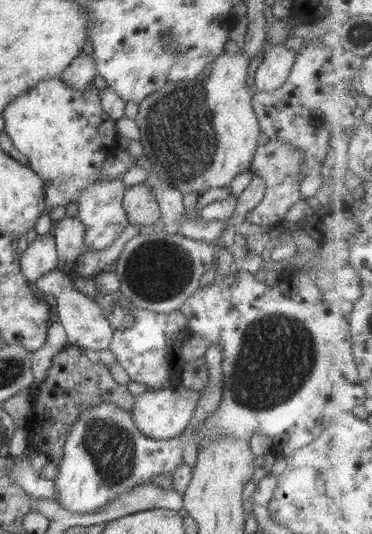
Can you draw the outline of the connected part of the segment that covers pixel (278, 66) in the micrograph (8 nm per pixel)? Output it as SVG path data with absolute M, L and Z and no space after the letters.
M283 44L270 45L263 53L261 62L253 73L254 86L257 90L270 92L285 83L296 53Z

